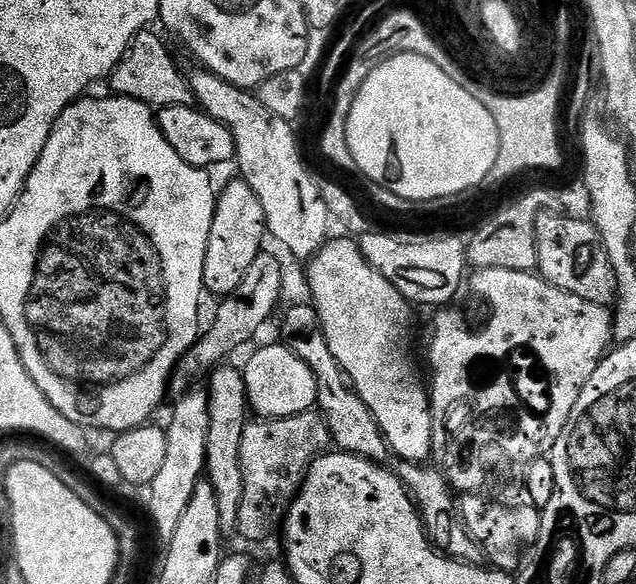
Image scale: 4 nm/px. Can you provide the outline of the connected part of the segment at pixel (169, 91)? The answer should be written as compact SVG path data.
M152 29L140 30L133 43L129 45L129 51L125 53L125 59L114 68L113 73L107 79L114 95L139 100L143 104L154 108L163 106L193 106L195 99L186 75L177 71L177 62L173 59L171 51L165 47L165 42L159 35L153 34Z

